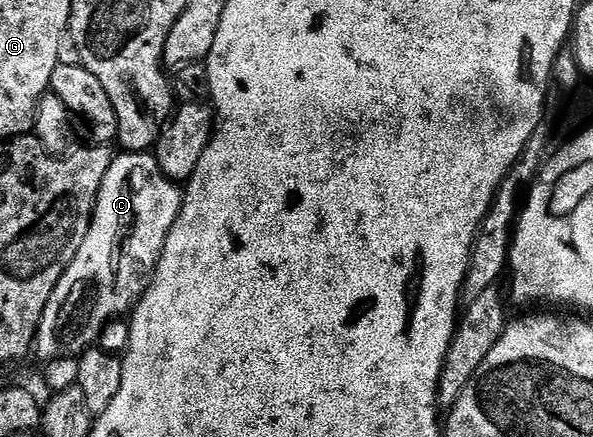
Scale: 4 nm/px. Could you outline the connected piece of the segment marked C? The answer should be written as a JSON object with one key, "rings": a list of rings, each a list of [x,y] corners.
{"rings":[[[122,151],[120,155],[110,159],[109,169],[97,195],[97,205],[93,207],[93,221],[89,224],[87,238],[83,238],[79,254],[75,254],[63,278],[59,278],[59,286],[55,286],[51,302],[47,302],[47,310],[43,310],[35,341],[35,356],[41,362],[61,360],[64,356],[79,358],[98,343],[101,331],[112,320],[120,316],[128,317],[132,313],[149,288],[149,281],[153,279],[153,272],[163,254],[167,234],[181,213],[182,189],[163,175],[156,155],[127,151]]]}

